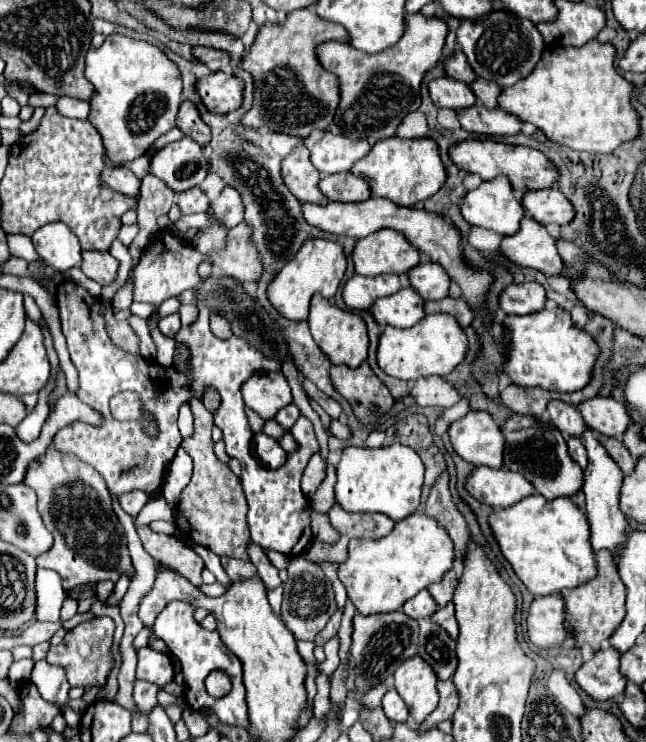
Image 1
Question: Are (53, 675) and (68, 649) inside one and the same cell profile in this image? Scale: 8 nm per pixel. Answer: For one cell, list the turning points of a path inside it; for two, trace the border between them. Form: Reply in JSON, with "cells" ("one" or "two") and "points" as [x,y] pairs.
{"cells":"two","points":[[45,660],[47,660],[49,664],[62,666],[66,670],[67,680],[69,681],[69,684],[72,687]]}

